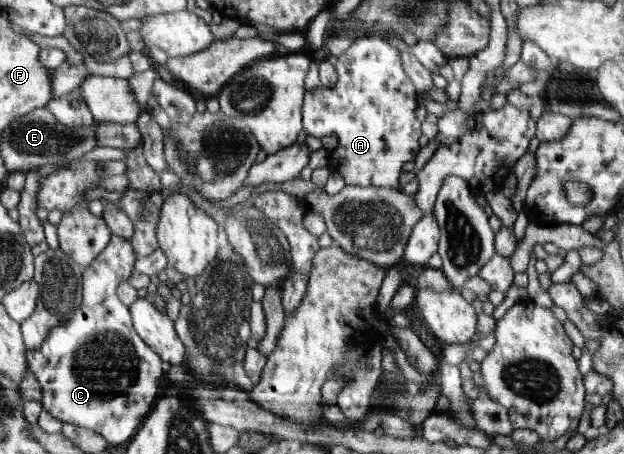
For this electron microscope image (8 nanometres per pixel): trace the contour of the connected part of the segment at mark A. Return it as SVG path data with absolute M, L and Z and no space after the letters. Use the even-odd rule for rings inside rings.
M362 36L353 39L347 50L334 61L338 81L334 87L318 87L306 92L304 121L310 136L336 136L337 147L331 152L330 168L338 171L348 186L386 187L401 190L400 174L406 162L414 161L418 154L420 122L416 118L418 96L414 88L394 88L394 64L405 65L403 53L380 36Z

